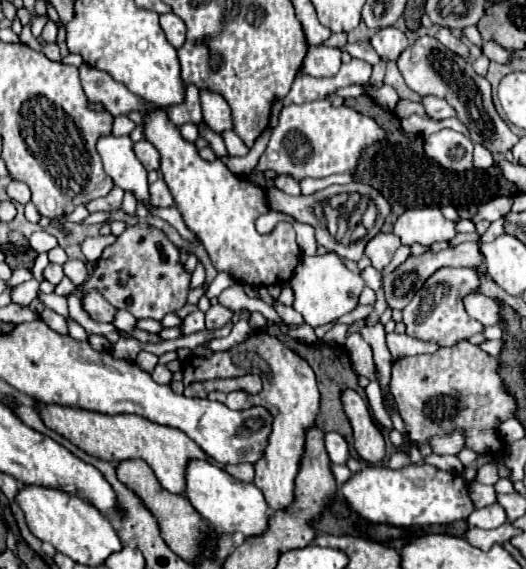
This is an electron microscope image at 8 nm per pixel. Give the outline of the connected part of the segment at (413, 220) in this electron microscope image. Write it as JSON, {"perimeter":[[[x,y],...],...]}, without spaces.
{"perimeter":[[[437,207],[405,211],[395,221],[393,233],[401,239],[403,245],[433,245],[437,241],[451,241],[457,235],[455,223],[447,221]]]}

